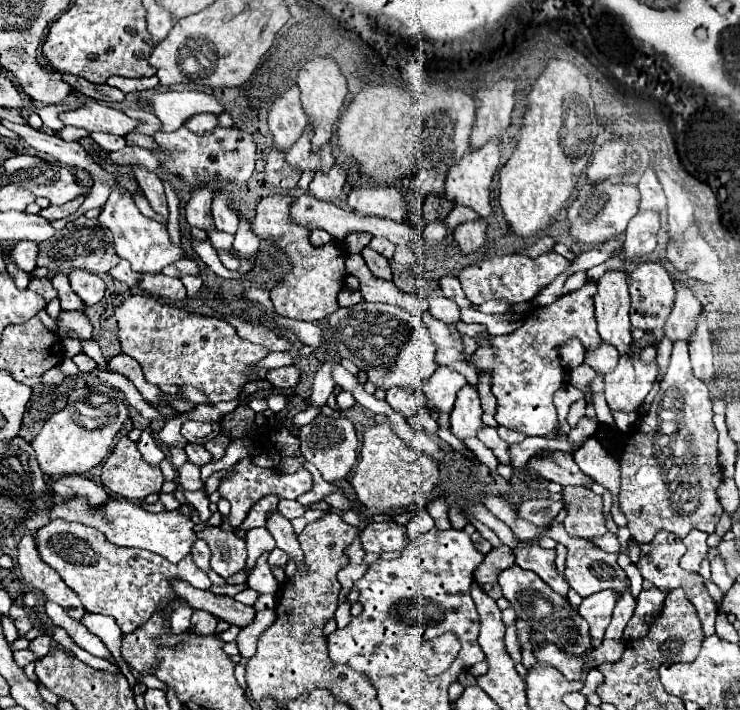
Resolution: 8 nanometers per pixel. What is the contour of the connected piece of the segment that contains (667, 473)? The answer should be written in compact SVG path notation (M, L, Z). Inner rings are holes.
M676 341L660 391L648 415L640 417L634 431L628 435L620 457L622 483L618 505L628 519L634 541L648 543L662 529L680 539L686 537L690 529L714 533L722 517L716 489L724 479L716 441L718 433L712 423L710 391L692 373L688 345Z

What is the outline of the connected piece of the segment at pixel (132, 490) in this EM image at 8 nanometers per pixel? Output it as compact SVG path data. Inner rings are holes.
M122 437L116 443L102 465L100 479L108 493L124 499L144 499L150 493L160 493L164 483L160 467L144 463L136 443L128 437Z

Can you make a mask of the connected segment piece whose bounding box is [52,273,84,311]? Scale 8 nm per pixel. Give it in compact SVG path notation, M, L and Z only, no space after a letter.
M56 273L56 275L52 277L52 285L54 285L56 291L58 291L58 299L60 299L64 311L82 311L82 309L84 309L84 303L82 303L80 297L72 291L72 287L70 287L66 275Z

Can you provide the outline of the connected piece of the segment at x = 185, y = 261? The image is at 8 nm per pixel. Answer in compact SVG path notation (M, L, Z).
M182 255L182 259L178 259L176 263L164 267L162 273L164 275L170 275L170 277L184 277L184 275L198 277L200 275L200 269L198 269L198 263L194 259L190 259L188 255Z

